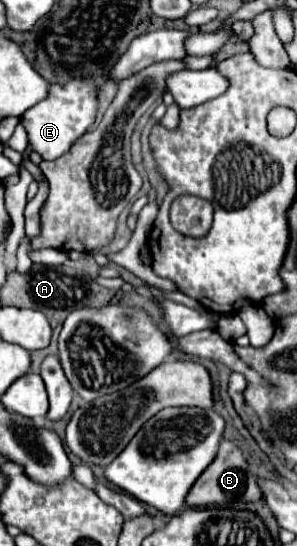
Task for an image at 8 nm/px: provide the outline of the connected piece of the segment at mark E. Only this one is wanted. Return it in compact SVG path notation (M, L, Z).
M72 79L68 85L52 85L48 97L31 107L22 115L20 122L28 133L31 147L42 156L42 159L58 159L72 143L88 131L94 123L96 107L98 107L98 91L92 83L84 83L84 79Z

